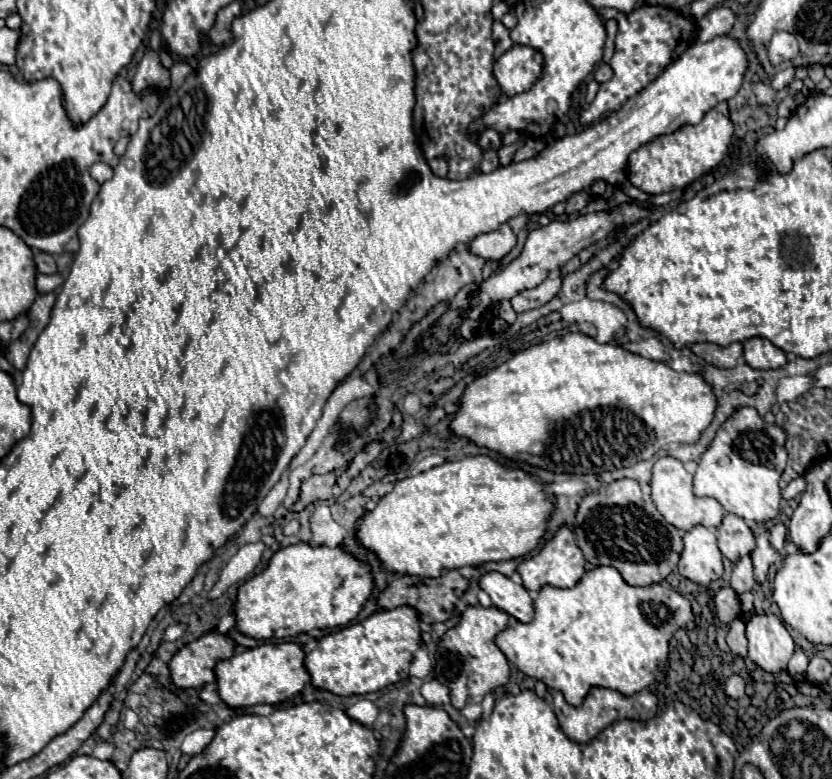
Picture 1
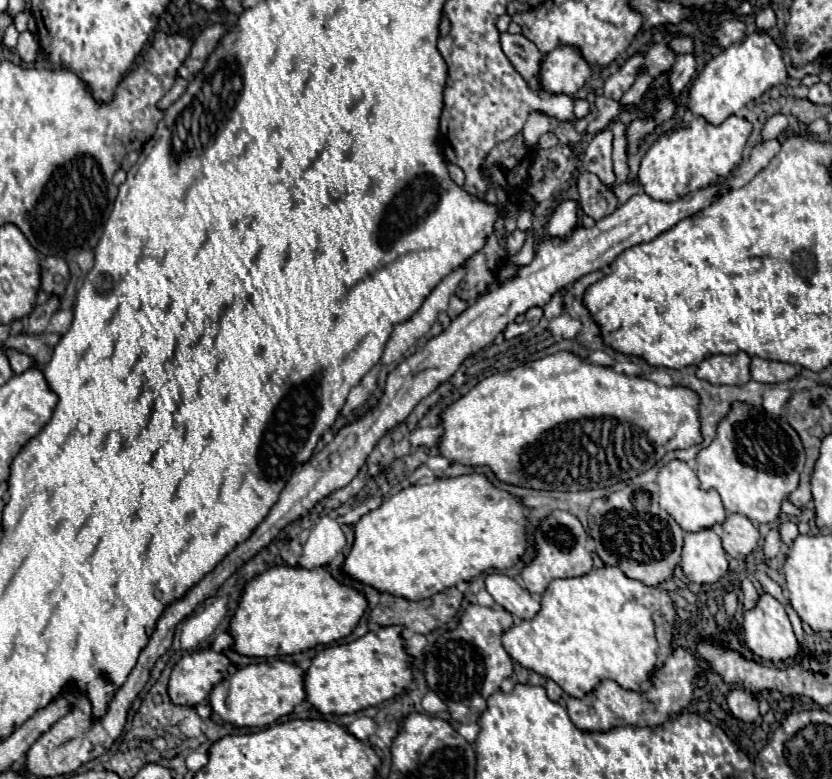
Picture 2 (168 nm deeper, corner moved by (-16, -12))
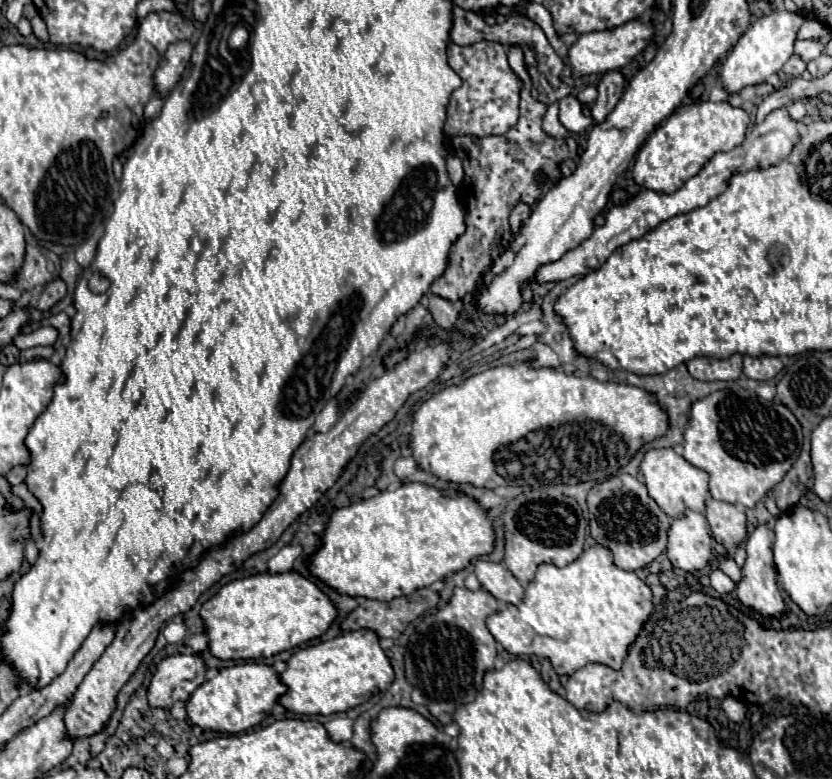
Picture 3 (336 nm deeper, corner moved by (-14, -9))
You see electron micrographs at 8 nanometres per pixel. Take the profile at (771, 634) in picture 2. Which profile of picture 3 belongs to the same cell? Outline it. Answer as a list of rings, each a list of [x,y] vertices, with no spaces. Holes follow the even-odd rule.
[[[758,527],[746,541],[746,551],[748,551],[748,559],[746,565],[742,569],[742,581],[736,585],[736,595],[740,599],[740,603],[756,613],[760,613],[766,619],[780,619],[784,617],[784,599],[778,591],[776,585],[776,569],[774,569],[774,555],[772,555],[772,535],[768,527]]]

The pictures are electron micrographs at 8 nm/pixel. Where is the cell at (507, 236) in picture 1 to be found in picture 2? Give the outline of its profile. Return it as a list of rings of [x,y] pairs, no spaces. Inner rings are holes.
[[[514,230],[514,232],[508,236],[508,252],[510,252],[510,254],[518,252],[518,250],[522,248],[524,240],[526,240],[526,232],[522,232],[522,230]]]

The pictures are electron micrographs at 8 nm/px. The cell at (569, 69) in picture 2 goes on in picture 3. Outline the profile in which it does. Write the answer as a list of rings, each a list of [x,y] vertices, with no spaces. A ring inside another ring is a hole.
[[[630,21],[614,31],[596,31],[596,33],[578,35],[578,39],[568,47],[566,65],[574,77],[620,69],[628,65],[648,45],[652,35],[654,35],[654,27],[650,23],[640,23],[640,21]]]

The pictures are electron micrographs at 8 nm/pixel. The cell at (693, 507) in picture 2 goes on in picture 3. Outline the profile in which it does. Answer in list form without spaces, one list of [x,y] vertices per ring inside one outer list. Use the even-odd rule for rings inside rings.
[[[652,449],[644,455],[644,461],[640,465],[642,475],[646,477],[646,487],[650,497],[664,509],[672,519],[682,519],[686,515],[686,509],[704,513],[706,499],[710,497],[708,491],[708,475],[702,469],[692,467],[684,457],[676,455],[674,449]]]

